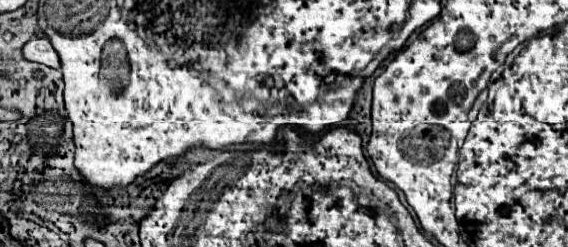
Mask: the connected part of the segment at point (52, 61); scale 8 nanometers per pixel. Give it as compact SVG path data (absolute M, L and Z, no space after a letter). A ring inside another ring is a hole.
M31 37L31 39L23 45L23 57L29 59L29 61L43 63L43 65L53 67L53 69L59 67L57 51L53 49L53 45L49 43L47 37Z

